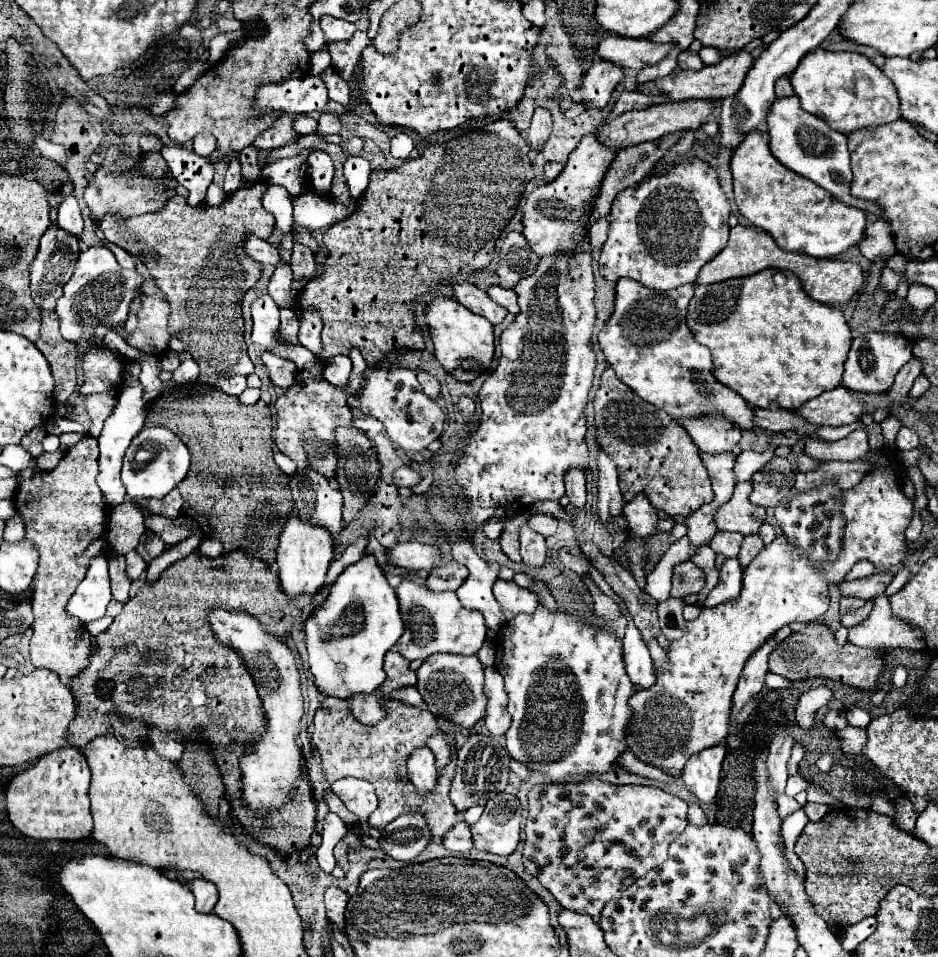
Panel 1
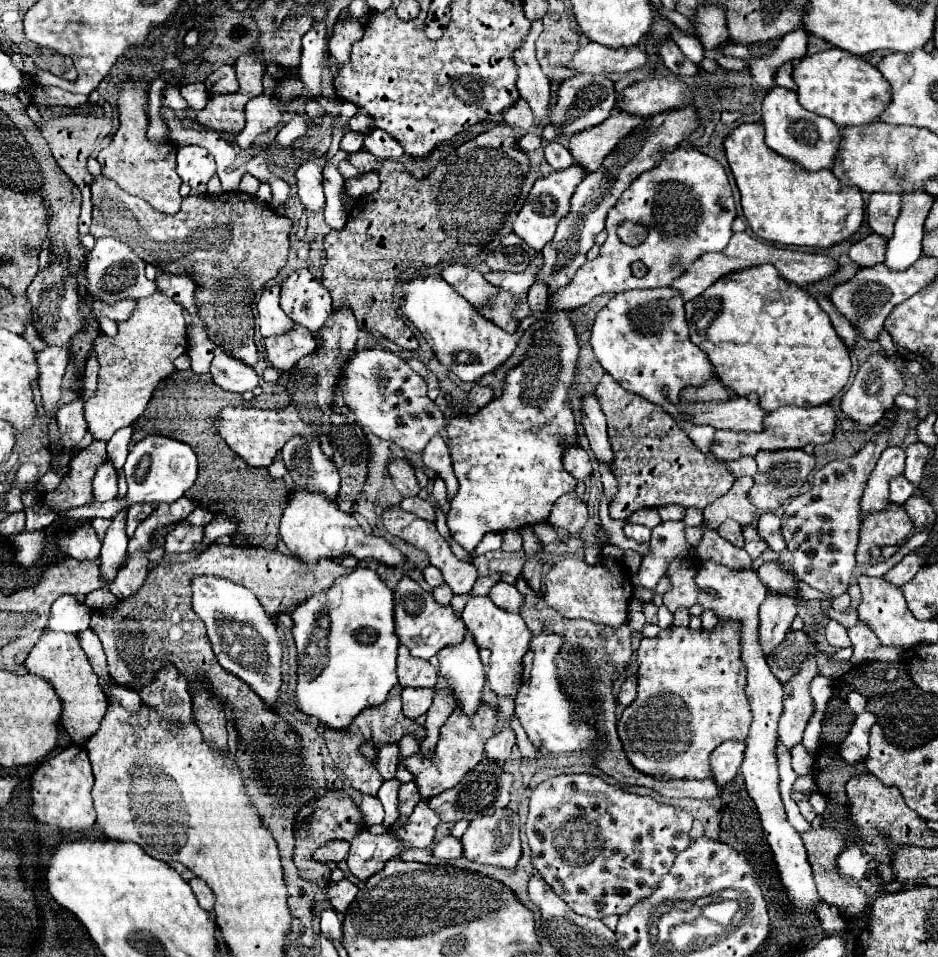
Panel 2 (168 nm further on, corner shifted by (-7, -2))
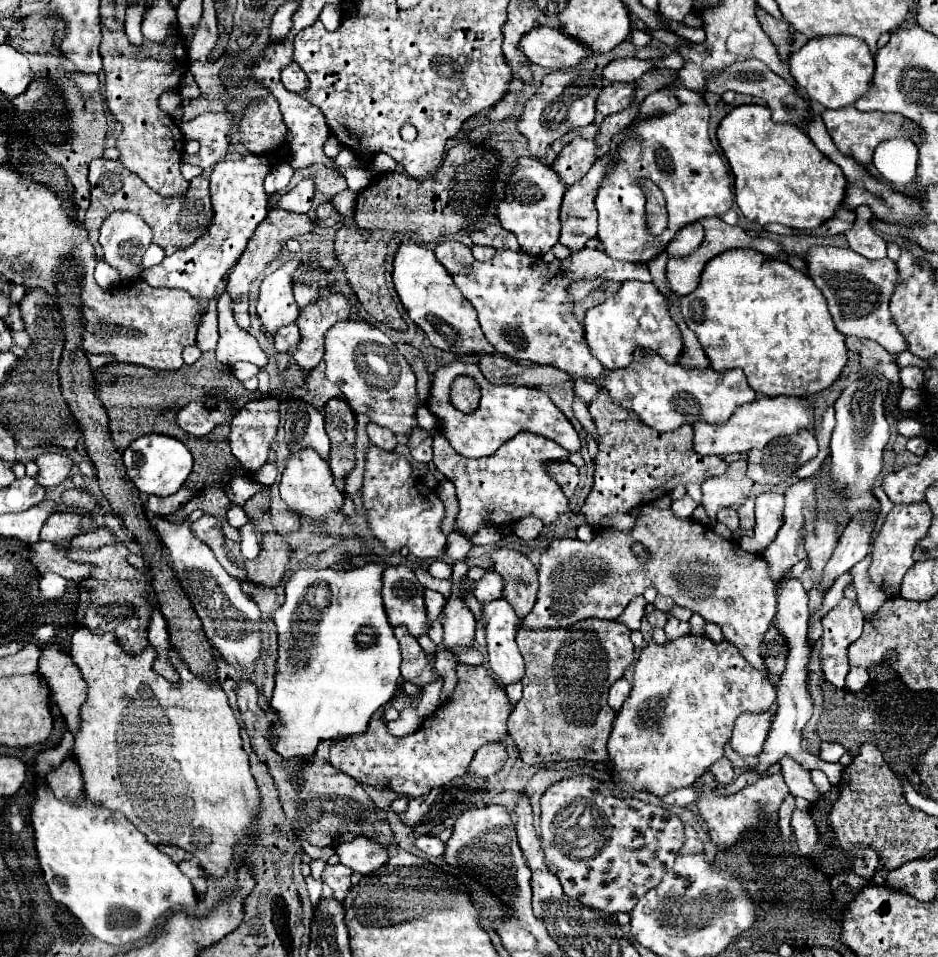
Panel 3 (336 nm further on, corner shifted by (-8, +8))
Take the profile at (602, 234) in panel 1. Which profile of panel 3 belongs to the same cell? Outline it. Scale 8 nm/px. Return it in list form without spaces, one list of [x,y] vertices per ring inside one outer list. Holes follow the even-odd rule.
[[[589,248],[571,254],[565,260],[555,258],[553,262],[545,262],[541,256],[531,256],[523,250],[497,250],[491,260],[475,260],[469,268],[453,274],[457,288],[475,308],[485,338],[497,352],[507,354],[515,360],[553,364],[561,370],[567,370],[577,378],[575,394],[579,394],[579,398],[587,404],[599,390],[597,386],[593,386],[593,382],[585,382],[585,376],[597,378],[605,372],[605,368],[597,358],[593,358],[593,354],[589,354],[589,348],[583,342],[583,326],[573,314],[575,302],[569,298],[567,290],[573,282],[597,278],[607,278],[613,282],[651,282],[645,264],[613,260],[607,254]]]

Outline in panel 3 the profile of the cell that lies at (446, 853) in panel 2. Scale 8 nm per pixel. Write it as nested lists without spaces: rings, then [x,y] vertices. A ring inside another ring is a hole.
[[[417,836],[413,840],[413,844],[421,852],[425,852],[427,856],[441,856],[445,852],[445,844],[439,838],[435,838],[435,836]]]

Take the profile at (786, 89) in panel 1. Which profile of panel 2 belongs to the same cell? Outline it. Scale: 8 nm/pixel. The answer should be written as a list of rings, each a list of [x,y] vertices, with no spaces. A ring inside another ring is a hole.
[[[784,64],[784,68],[780,68],[780,72],[776,72],[776,84],[788,90],[796,90],[796,82],[792,78],[792,64]]]

